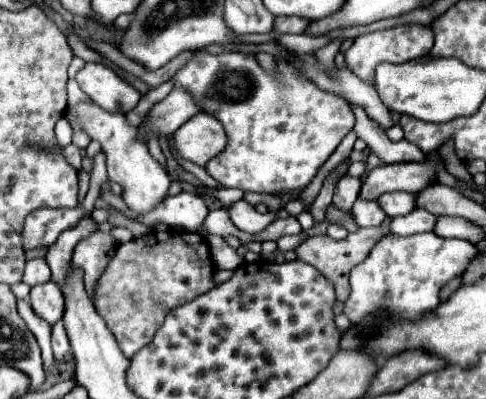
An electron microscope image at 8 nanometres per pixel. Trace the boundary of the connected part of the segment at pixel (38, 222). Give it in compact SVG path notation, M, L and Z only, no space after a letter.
M103 152L97 154L93 160L95 160L95 166L91 172L93 180L91 180L89 192L81 204L77 204L75 208L55 208L55 210L53 208L39 208L25 218L25 224L21 230L21 240L23 240L25 252L39 248L39 246L49 248L51 244L55 244L57 236L63 230L77 226L83 216L91 214L93 204L99 198L99 188L107 180Z

